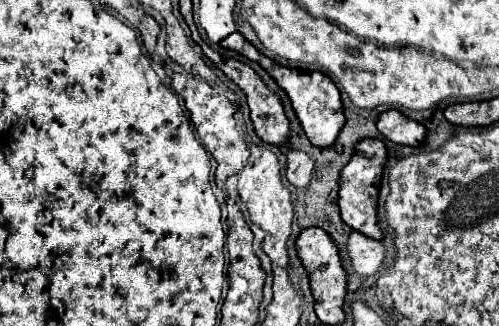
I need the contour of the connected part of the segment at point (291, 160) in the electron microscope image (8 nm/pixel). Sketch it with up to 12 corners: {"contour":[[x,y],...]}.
{"contour":[[301,150],[287,152],[287,180],[305,188],[313,160]]}

